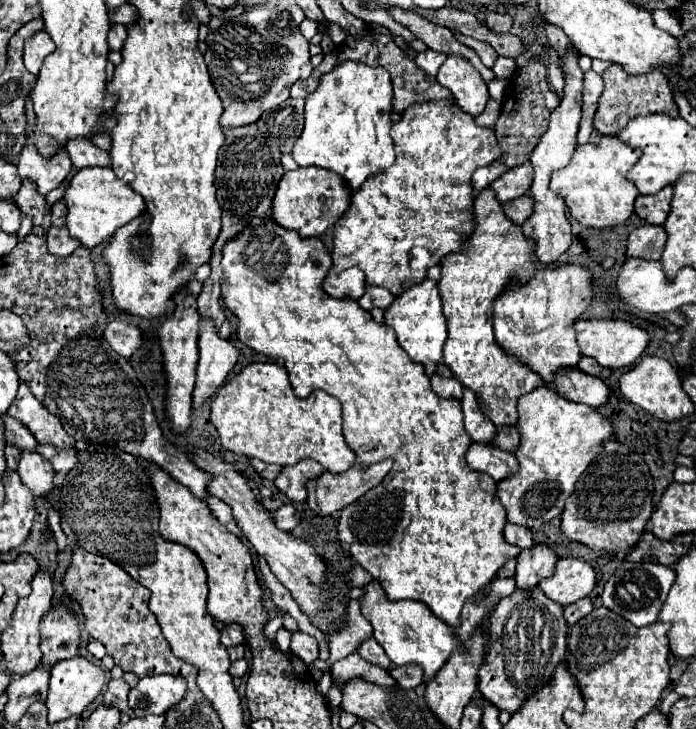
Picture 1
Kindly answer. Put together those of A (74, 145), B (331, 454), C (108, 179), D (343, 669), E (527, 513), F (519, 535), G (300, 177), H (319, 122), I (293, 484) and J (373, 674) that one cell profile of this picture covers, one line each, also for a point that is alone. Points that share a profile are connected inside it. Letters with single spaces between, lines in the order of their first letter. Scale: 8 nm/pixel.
A
B
C
D J
E
F
G
H
I

